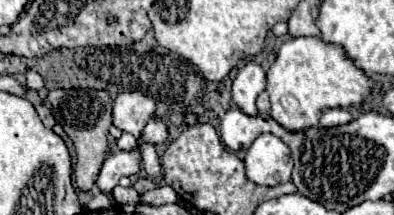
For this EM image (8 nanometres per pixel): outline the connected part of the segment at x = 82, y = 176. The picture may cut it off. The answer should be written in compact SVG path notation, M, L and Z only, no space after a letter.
M50 90L48 100L56 122L64 128L76 148L76 186L86 192L92 190L102 162L108 152L108 128L112 126L112 98L104 90Z

